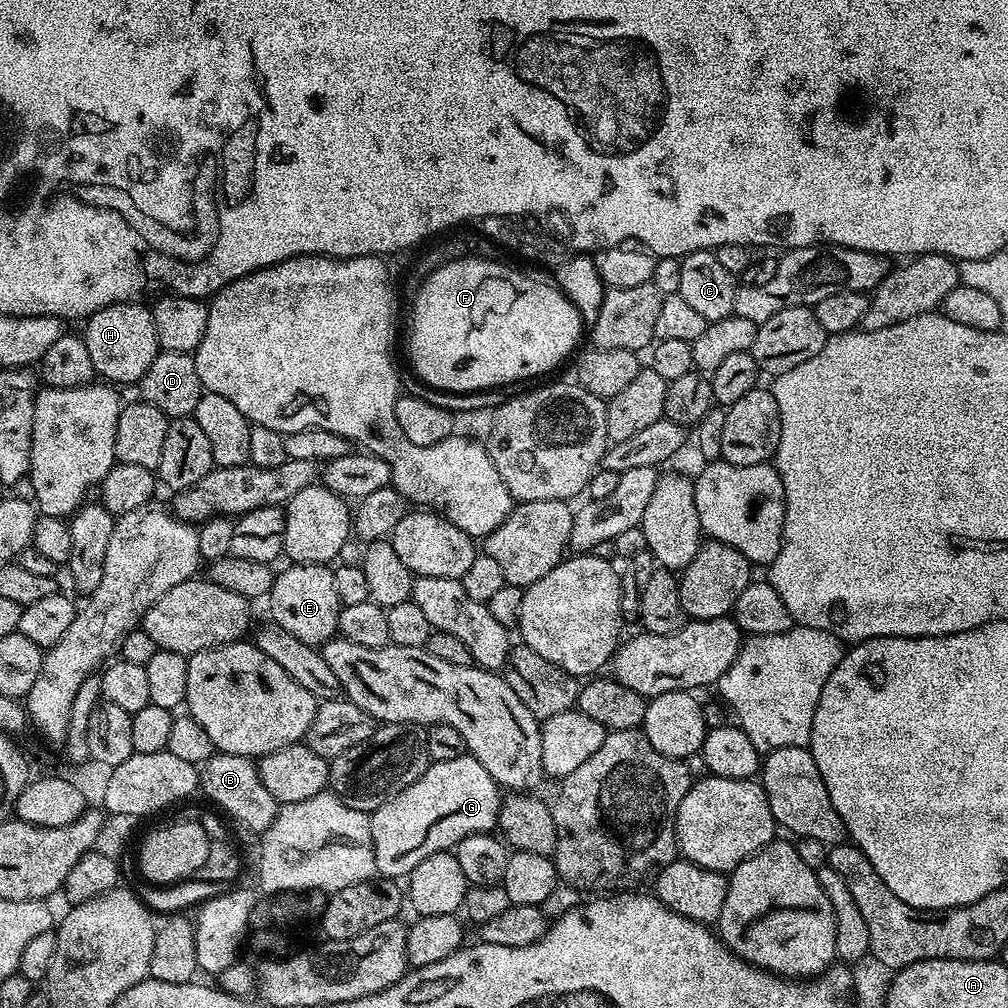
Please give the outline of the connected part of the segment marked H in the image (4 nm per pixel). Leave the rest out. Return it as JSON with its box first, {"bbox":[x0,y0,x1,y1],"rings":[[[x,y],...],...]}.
{"bbox":[82,302,162,385],"rings":[[[144,302],[131,304],[111,304],[98,310],[83,321],[82,339],[86,351],[90,353],[90,362],[94,366],[96,376],[101,381],[113,385],[135,385],[150,370],[150,362],[162,351],[158,342],[158,334],[154,330],[152,309]]]}

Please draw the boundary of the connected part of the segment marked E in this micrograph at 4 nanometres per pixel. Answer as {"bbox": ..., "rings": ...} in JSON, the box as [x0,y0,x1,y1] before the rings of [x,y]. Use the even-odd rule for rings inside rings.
{"bbox":[270,563,340,646],"rings":[[[289,563],[275,573],[272,582],[270,601],[272,600],[271,619],[282,630],[294,634],[302,642],[313,646],[322,646],[337,635],[340,626],[338,590],[334,590],[334,571],[326,564]]]}

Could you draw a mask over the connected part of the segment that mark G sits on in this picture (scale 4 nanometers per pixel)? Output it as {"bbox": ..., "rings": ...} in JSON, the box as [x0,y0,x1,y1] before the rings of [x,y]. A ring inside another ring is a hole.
{"bbox":[371,754,501,878],"rings":[[[470,754],[462,758],[453,758],[451,762],[432,762],[428,769],[406,786],[402,794],[394,794],[376,812],[371,813],[372,841],[374,842],[374,862],[377,873],[384,878],[404,878],[422,862],[422,858],[430,858],[430,854],[438,854],[455,849],[462,838],[475,832],[491,833],[500,819],[501,789],[494,778],[486,774],[486,766],[478,762]]]}

